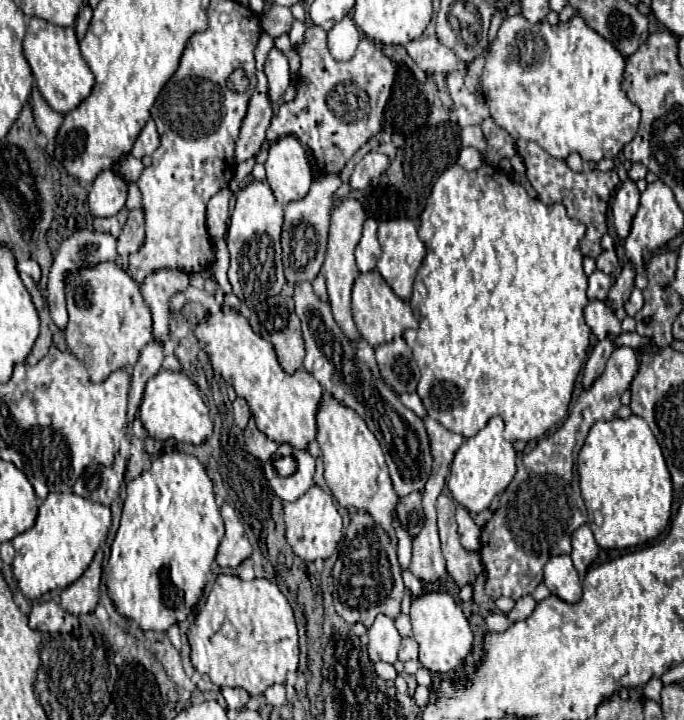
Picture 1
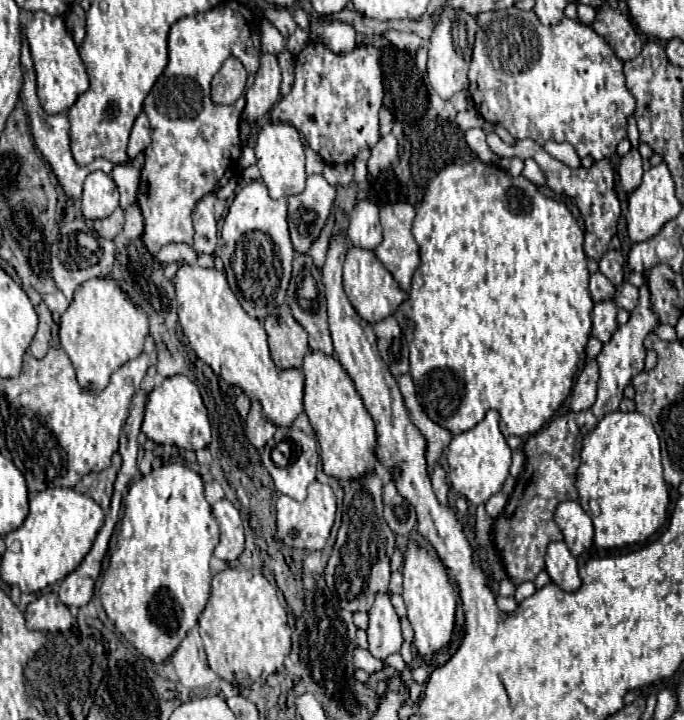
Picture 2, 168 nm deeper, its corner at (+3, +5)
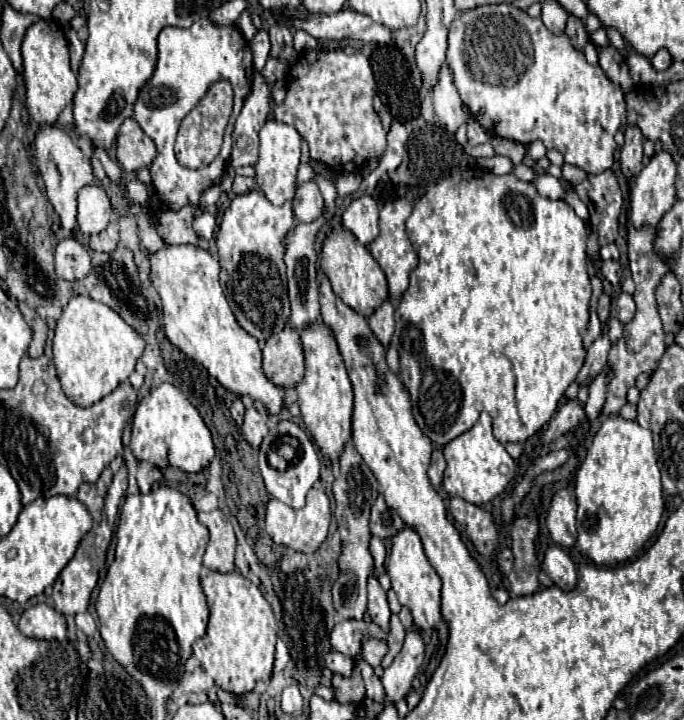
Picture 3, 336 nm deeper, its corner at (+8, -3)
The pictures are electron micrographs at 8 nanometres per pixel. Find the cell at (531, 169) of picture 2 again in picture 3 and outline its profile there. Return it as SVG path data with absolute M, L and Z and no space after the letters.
M548 173L540 175L540 177L534 181L534 185L536 185L536 189L538 189L538 193L540 193L542 197L548 197L548 199L552 199L552 201L564 199L564 189L562 189L560 181L558 181L556 177L548 175Z

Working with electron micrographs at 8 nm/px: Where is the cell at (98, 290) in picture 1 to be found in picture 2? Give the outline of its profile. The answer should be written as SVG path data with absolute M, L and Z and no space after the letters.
M95 277L85 281L77 289L69 309L63 313L59 327L61 347L77 371L79 385L95 391L105 389L111 373L117 371L125 361L141 355L145 337L149 335L149 321L145 311L129 301L119 283L109 277Z

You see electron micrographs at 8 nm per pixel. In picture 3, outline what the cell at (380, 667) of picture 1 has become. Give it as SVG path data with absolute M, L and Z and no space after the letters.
M336 651L326 653L324 661L326 661L326 667L328 667L332 673L340 673L340 675L344 675L344 677L348 677L348 673L352 673L352 667L354 667L352 657L346 657L346 655L336 653Z

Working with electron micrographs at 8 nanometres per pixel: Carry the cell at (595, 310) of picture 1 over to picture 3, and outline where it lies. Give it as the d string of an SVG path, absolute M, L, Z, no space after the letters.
M602 333L596 341L594 341L594 345L590 345L590 349L588 349L588 355L586 355L586 361L584 361L584 365L582 365L582 369L580 369L580 373L578 373L578 377L576 377L576 383L582 387L584 383L588 383L590 379L594 379L602 369L604 369L604 365L606 365L606 361L608 361L608 351L610 351L610 339L608 339L608 335L606 333Z

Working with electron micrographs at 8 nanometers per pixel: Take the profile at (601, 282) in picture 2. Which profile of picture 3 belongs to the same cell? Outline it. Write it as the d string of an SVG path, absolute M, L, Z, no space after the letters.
M602 293L602 297L600 297L598 307L596 307L596 313L598 313L598 319L600 319L602 323L608 321L608 315L610 315L610 299L608 299L606 293Z

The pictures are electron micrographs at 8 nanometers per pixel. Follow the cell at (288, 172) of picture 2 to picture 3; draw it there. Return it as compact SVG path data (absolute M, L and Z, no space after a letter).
M266 121L260 131L260 159L256 163L256 183L274 205L282 205L284 201L294 199L294 181L300 165L300 143L300 133L292 125L280 121Z

